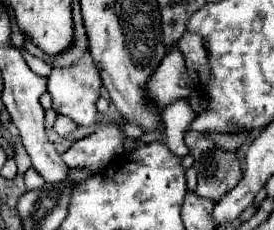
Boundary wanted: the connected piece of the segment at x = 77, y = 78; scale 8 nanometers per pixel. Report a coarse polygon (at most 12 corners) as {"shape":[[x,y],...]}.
{"shape":[[85,51],[69,67],[51,65],[53,111],[95,125],[101,79]]}

